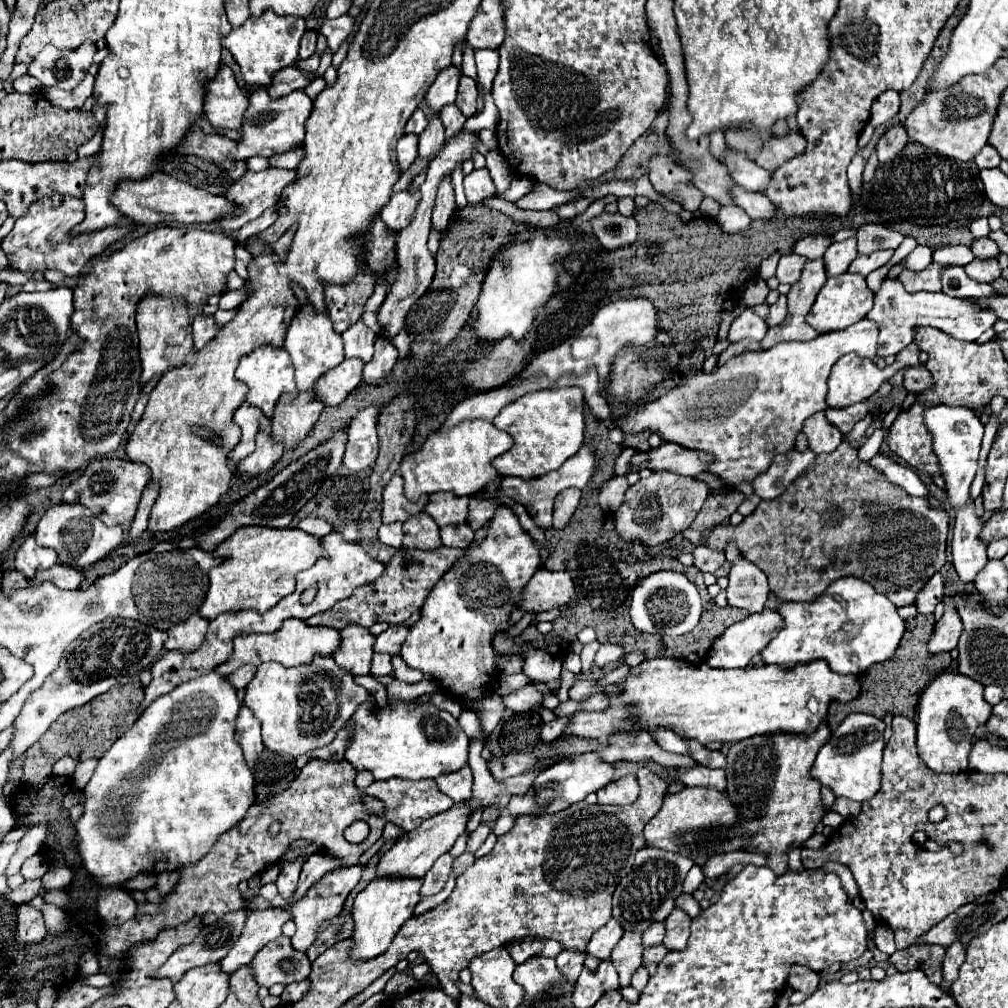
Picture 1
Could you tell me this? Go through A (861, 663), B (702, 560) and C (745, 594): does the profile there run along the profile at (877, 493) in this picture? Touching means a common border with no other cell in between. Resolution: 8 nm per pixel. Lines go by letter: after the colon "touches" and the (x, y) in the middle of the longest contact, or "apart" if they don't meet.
A: touches (841, 578)
B: touches (712, 549)
C: touches (749, 560)

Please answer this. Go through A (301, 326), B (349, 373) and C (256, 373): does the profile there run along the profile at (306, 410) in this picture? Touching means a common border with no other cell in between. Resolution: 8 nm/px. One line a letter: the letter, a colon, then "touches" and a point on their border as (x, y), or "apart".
A: touches (306, 390)
B: touches (318, 398)
C: touches (278, 401)

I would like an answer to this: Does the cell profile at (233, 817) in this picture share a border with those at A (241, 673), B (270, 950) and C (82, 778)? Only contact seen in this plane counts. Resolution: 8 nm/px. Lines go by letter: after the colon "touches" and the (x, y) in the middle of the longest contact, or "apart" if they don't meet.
A: touches (230, 683)
B: apart
C: touches (92, 775)

